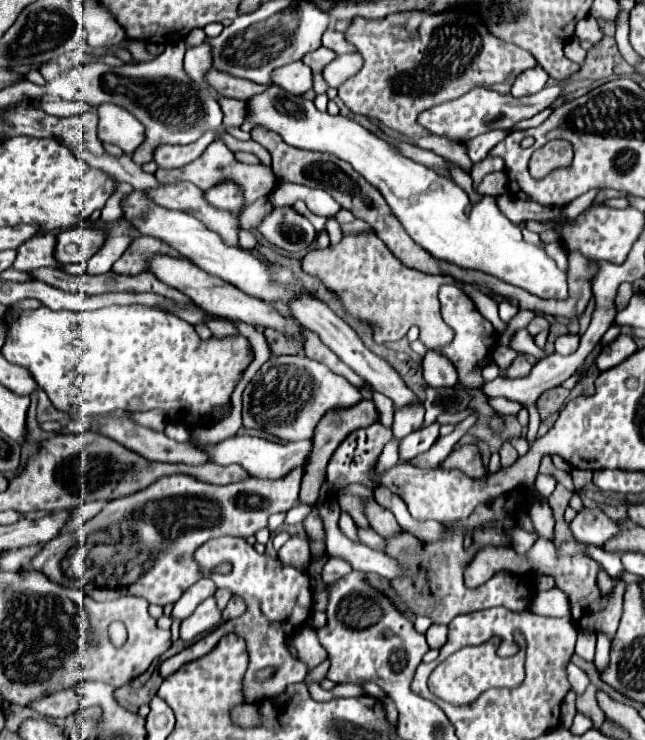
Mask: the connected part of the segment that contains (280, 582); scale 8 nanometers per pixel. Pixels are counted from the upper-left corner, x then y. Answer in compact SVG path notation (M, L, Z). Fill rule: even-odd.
M219 537L207 541L195 551L195 561L207 571L229 563L231 565L229 573L211 573L209 577L217 587L231 589L235 595L241 595L247 603L245 633L237 633L247 641L247 653L249 653L249 667L243 677L245 701L259 703L267 697L281 695L293 683L301 683L307 675L307 665L289 653L285 641L295 631L299 631L301 625L305 625L307 615L313 609L313 585L309 575L297 567L281 563L277 557L259 555L253 549L253 545L237 537ZM269 665L277 667L277 673L271 679L257 683L255 671Z

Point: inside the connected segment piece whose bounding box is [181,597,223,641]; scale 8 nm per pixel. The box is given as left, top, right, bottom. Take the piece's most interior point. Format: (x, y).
(207, 616)

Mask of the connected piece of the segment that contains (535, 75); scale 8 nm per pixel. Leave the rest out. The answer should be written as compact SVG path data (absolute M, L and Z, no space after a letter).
M533 67L533 69L527 69L523 71L517 81L513 83L513 89L511 89L511 95L513 97L525 97L525 95L533 95L533 93L539 93L545 85L547 85L547 79L549 75L545 73L543 67Z

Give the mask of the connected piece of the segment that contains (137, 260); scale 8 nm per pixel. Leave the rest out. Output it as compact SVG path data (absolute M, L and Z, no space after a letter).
M137 237L127 247L127 251L115 261L113 273L137 275L137 273L149 271L149 261L155 255L171 255L177 259L185 259L181 257L181 253L173 253L173 249L169 249L163 241L157 241L155 237Z

